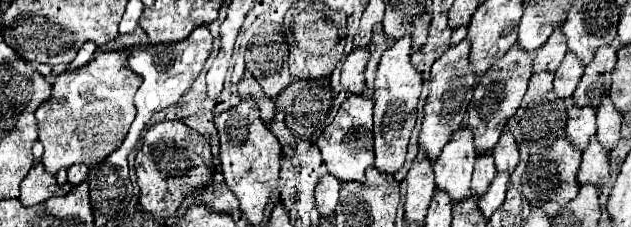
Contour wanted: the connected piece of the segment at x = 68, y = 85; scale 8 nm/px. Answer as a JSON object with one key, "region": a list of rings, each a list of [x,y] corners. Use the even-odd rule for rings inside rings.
{"region":[[[109,51],[109,53],[97,53],[97,59],[91,63],[77,67],[73,71],[63,71],[55,77],[53,91],[47,103],[39,105],[35,117],[39,125],[39,141],[45,147],[43,165],[45,171],[55,175],[59,169],[69,169],[75,163],[83,163],[87,167],[93,167],[101,163],[109,153],[113,153],[125,139],[133,119],[135,119],[135,105],[133,97],[141,85],[141,79],[129,71],[123,63],[129,53],[125,51]]]}

